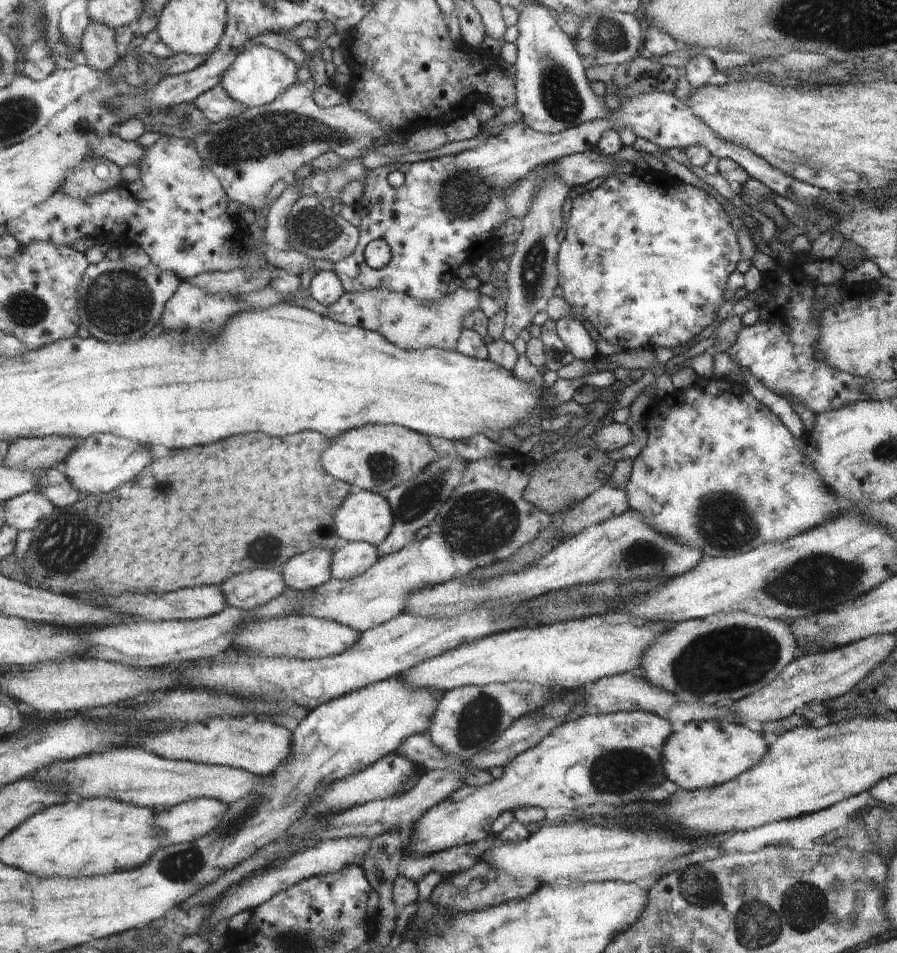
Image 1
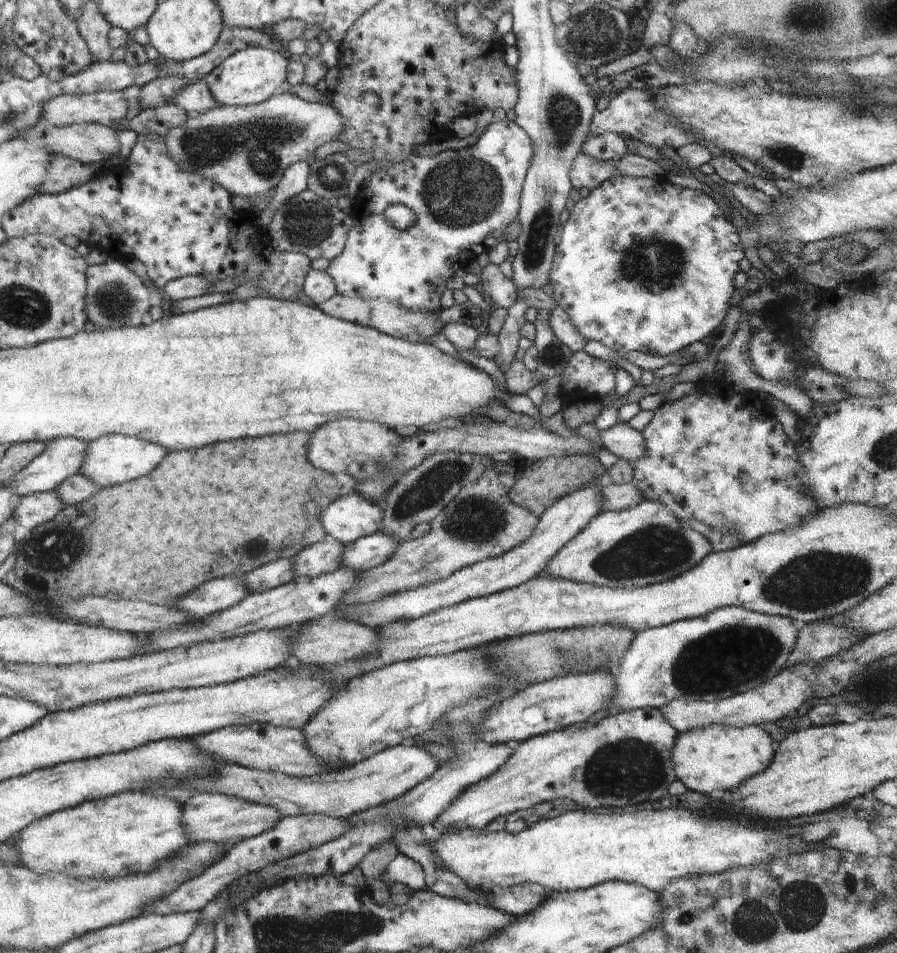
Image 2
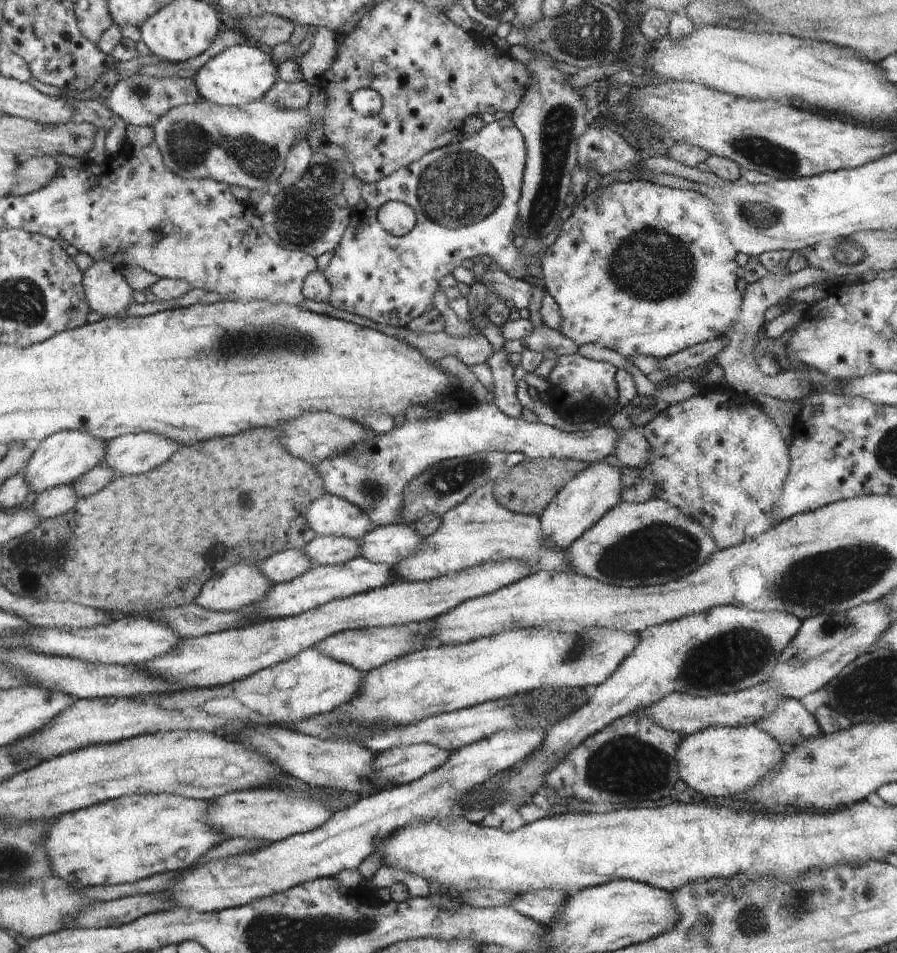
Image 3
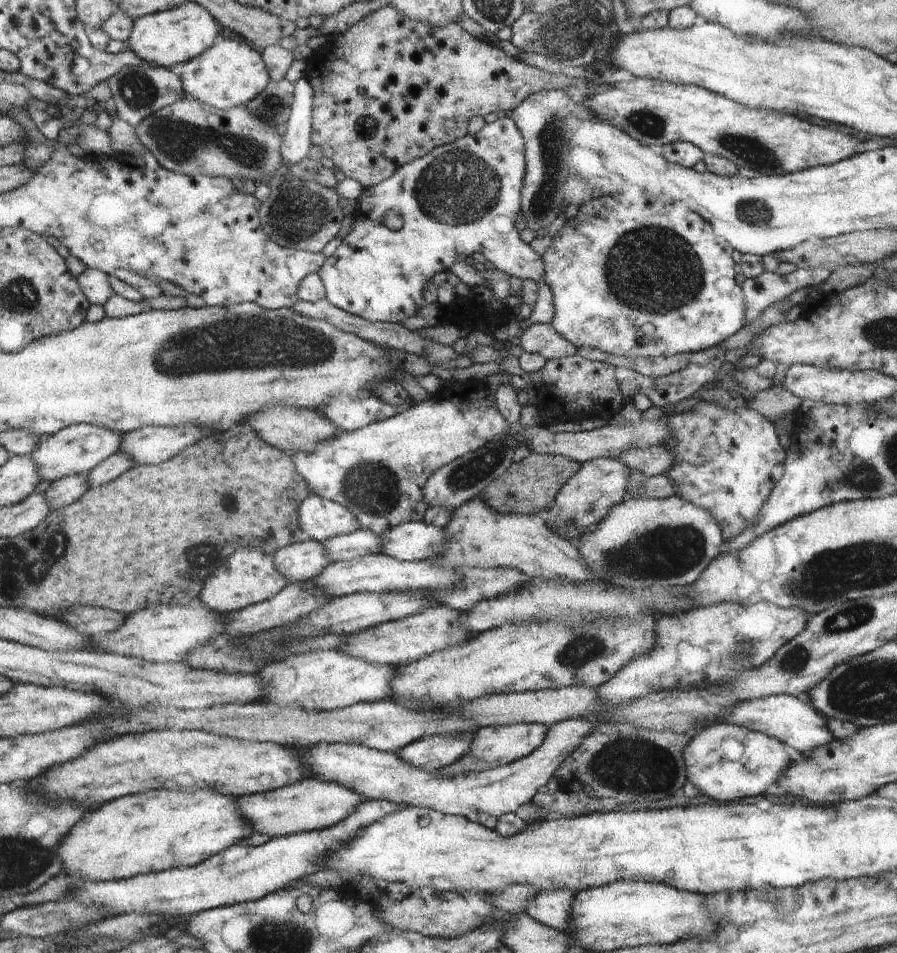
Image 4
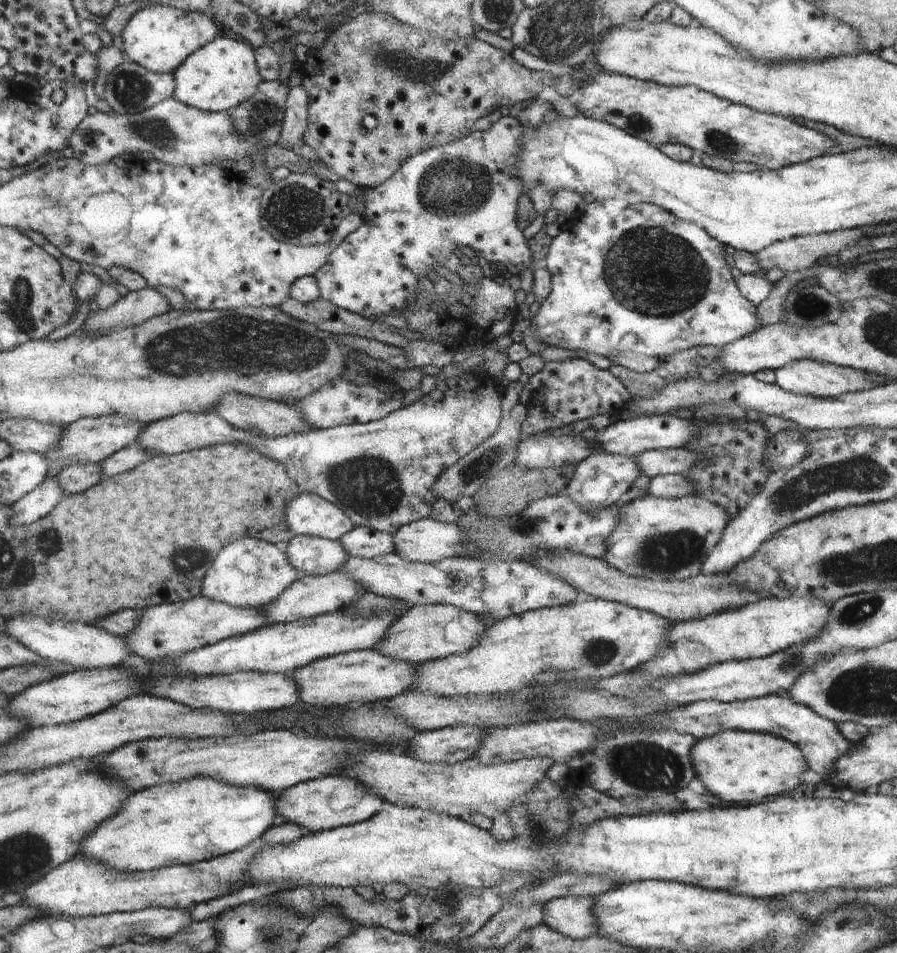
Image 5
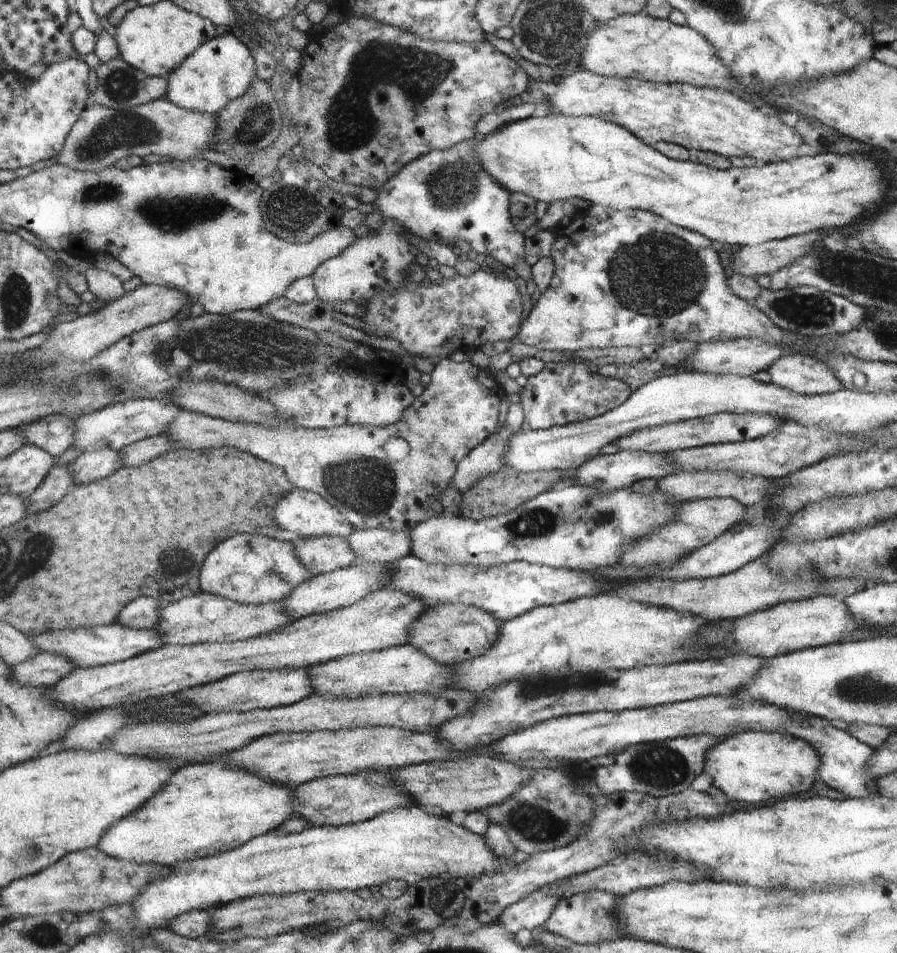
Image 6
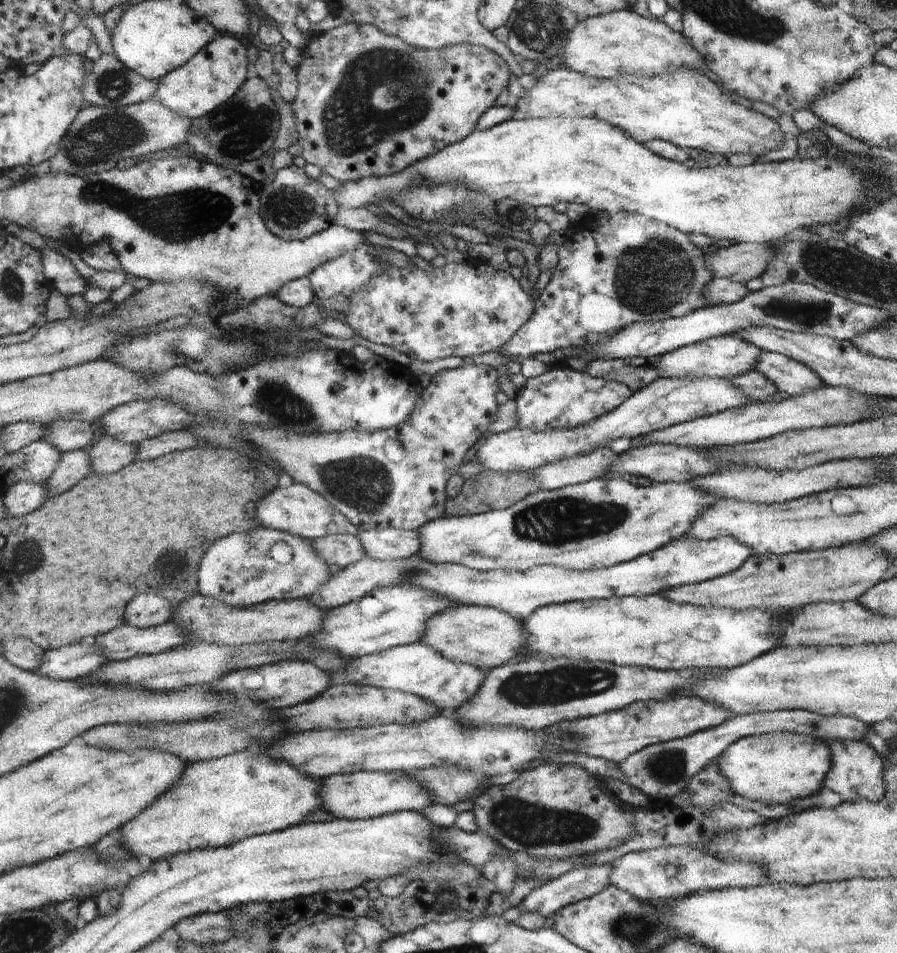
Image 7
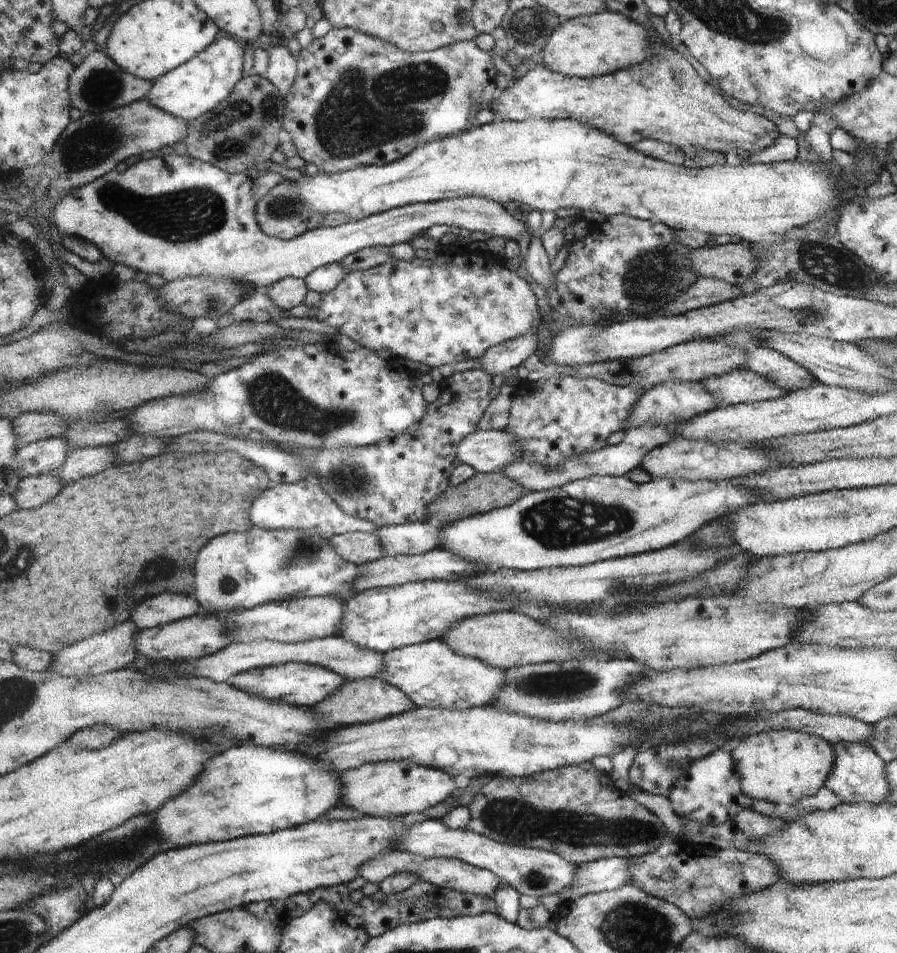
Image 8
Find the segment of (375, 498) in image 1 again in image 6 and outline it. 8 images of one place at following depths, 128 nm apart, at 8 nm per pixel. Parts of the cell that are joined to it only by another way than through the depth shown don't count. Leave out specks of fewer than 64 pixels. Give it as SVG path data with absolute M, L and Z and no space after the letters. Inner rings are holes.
M293 488L290 495L285 496L284 500L279 500L275 518L276 524L279 524L280 528L285 528L288 532L299 532L301 538L324 535L348 537L355 531L355 525L329 501L324 500L315 492L299 488Z

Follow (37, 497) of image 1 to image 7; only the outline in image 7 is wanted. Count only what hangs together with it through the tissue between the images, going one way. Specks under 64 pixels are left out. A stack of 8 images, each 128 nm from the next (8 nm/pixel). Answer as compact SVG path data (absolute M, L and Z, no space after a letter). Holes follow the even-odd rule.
M102 435L88 451L92 457L92 470L111 475L138 459L140 445L116 440L112 435Z

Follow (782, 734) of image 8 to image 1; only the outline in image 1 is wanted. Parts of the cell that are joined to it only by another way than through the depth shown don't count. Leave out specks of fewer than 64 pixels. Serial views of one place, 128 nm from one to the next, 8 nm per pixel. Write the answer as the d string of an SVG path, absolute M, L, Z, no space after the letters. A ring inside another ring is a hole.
M725 720L692 721L675 727L663 748L667 778L680 789L690 791L724 784L762 762L767 754L768 742L762 734Z

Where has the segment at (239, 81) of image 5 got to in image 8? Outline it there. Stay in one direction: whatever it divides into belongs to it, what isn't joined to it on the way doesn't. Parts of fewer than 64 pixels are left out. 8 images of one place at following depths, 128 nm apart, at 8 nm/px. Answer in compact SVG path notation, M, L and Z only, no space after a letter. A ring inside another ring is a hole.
M223 33L210 48L155 81L155 87L148 99L168 114L174 114L190 122L214 111L229 96L232 96L236 90L236 83L242 78L244 48L240 46L240 42L236 42L236 39L237 37Z

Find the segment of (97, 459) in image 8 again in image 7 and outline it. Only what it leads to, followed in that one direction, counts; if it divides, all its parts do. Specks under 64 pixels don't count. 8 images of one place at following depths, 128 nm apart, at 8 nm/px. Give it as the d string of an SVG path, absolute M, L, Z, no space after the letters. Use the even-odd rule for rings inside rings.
M77 450L63 453L58 470L48 482L50 497L71 491L77 484L83 482L92 470L92 457L88 450Z

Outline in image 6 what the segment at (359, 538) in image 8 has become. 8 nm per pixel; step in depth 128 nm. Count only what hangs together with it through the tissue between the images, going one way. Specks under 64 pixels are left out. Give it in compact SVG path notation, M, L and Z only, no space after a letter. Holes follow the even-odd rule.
M324 535L300 538L293 543L299 559L307 565L312 576L345 569L359 561L348 537Z

